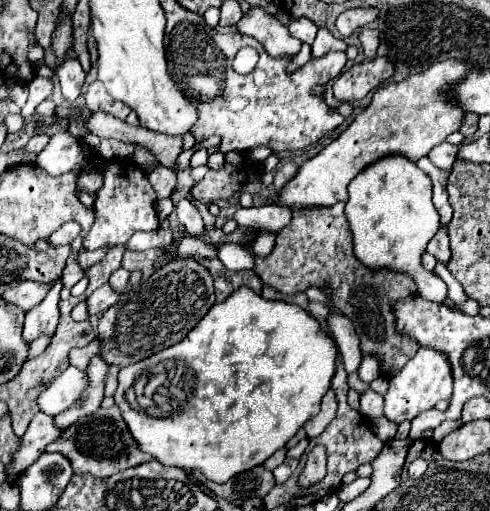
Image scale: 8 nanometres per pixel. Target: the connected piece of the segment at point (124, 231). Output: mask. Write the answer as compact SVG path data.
M93 150L91 164L101 168L103 176L103 188L97 190L95 194L95 224L91 226L89 234L83 240L85 250L97 250L105 244L127 244L127 240L137 232L137 230L157 230L159 228L159 218L155 212L155 200L157 194L147 180L145 170L131 168L129 164L115 162L115 160L105 160Z

